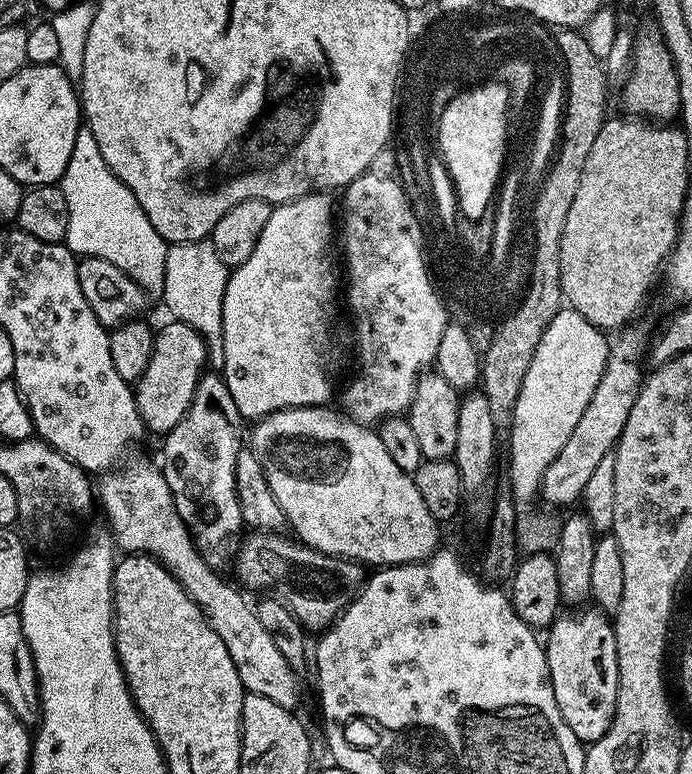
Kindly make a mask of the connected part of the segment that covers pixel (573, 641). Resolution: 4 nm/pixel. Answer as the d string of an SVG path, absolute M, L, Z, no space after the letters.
M595 606L565 611L547 629L546 651L554 702L558 702L558 710L566 726L574 730L585 746L601 740L614 722L620 685L613 621Z

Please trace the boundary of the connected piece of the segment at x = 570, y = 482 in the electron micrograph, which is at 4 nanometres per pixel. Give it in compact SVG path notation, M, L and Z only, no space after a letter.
M625 327L617 335L621 336L611 341L602 382L598 382L594 398L590 398L590 406L586 406L586 414L578 418L578 426L574 426L570 438L566 438L566 446L562 446L558 458L554 458L550 466L546 466L544 480L540 483L540 496L546 503L572 504L575 500L577 503L584 495L586 482L590 482L594 470L598 470L598 465L602 463L602 458L613 455L646 375L645 369L640 369L640 363L646 360L650 336L636 327Z

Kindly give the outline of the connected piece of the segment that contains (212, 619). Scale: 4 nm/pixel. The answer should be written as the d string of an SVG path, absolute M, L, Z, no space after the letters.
M136 460L133 464L127 464L125 463L119 470L103 473L99 477L100 484L98 480L98 504L99 507L100 504L104 507L104 512L108 515L109 526L107 525L107 527L110 529L110 535L117 549L124 554L152 556L168 569L168 573L183 586L186 594L190 594L193 602L203 610L204 617L210 622L214 634L218 634L218 638L222 638L222 642L226 642L226 650L230 650L230 658L234 658L238 678L242 678L247 691L262 694L262 698L270 698L273 702L278 702L278 706L286 706L293 710L299 709L301 677L296 669L290 666L290 662L286 662L286 658L282 658L282 650L278 650L278 646L274 646L274 638L270 638L266 626L262 626L262 622L258 622L258 614L253 601L248 601L243 596L245 593L239 587L231 588L220 577L223 575L217 569L211 568L200 557L200 552L196 549L192 536L188 533L188 527L184 525L178 514L178 506L174 506L172 491L170 486L166 486L163 471L157 465L155 468L148 460Z

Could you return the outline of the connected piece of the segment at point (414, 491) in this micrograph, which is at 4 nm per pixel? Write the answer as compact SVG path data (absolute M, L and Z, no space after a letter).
M317 406L315 408L283 408L277 412L272 412L268 416L263 416L261 420L255 421L250 428L250 447L252 453L258 458L262 470L266 474L266 482L270 482L270 490L274 490L274 498L278 498L278 506L282 506L282 514L285 521L292 524L291 531L295 539L301 544L306 544L316 552L324 553L328 558L343 558L348 562L359 562L361 565L376 564L372 566L391 566L393 564L419 564L422 560L427 560L433 552L437 551L440 540L441 525L430 511L427 510L422 496L419 494L415 479L409 473L398 470L394 463L394 458L390 458L386 446L382 446L382 438L379 431L373 430L367 424L360 424L353 420L351 416L332 406Z

